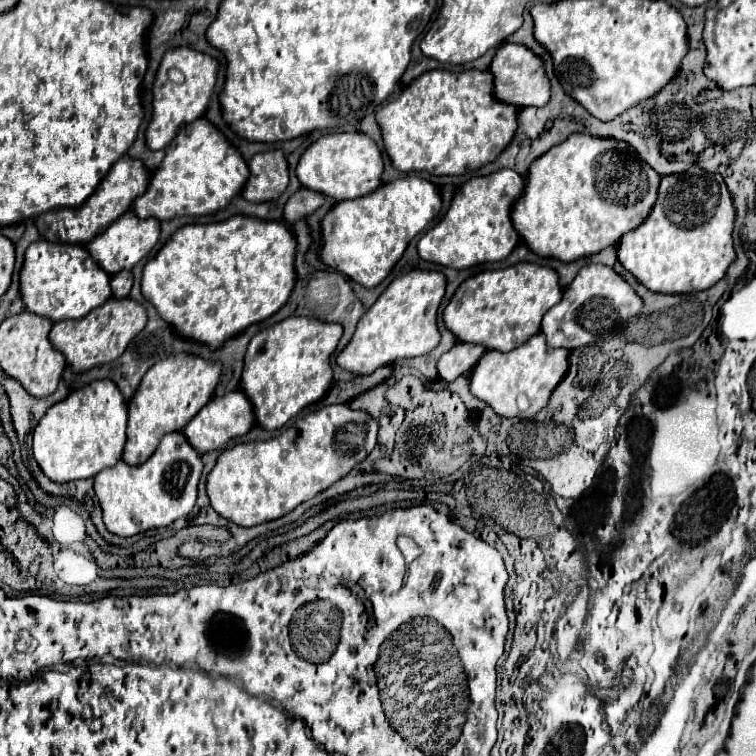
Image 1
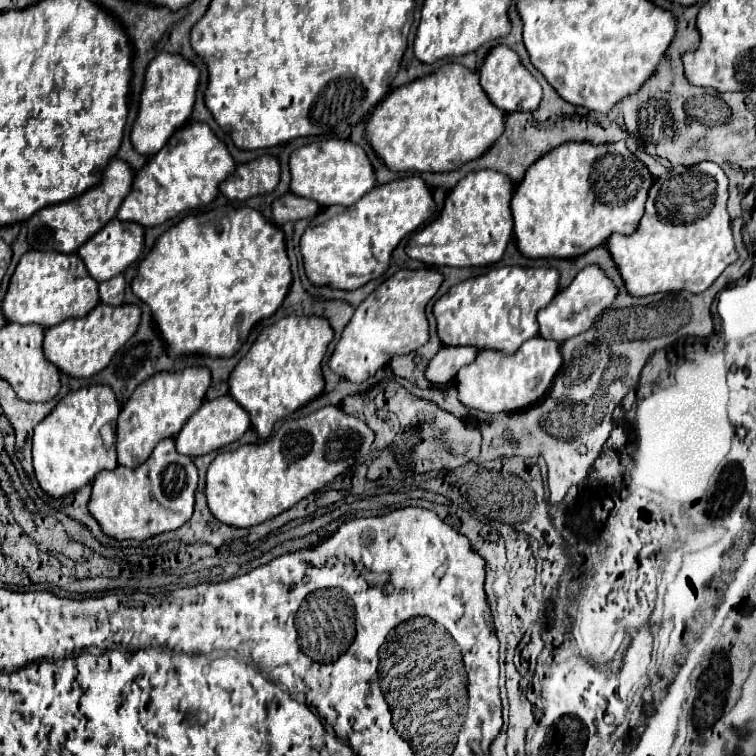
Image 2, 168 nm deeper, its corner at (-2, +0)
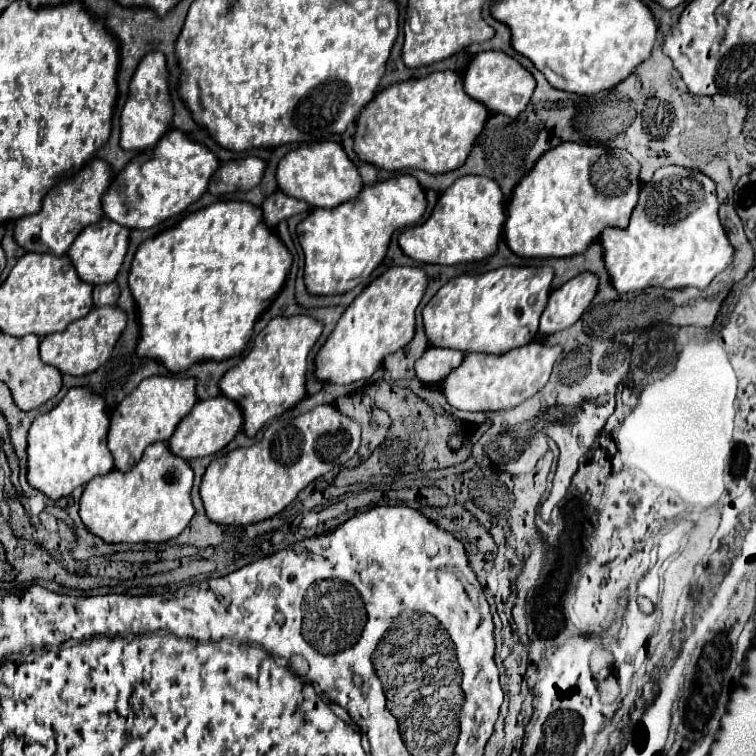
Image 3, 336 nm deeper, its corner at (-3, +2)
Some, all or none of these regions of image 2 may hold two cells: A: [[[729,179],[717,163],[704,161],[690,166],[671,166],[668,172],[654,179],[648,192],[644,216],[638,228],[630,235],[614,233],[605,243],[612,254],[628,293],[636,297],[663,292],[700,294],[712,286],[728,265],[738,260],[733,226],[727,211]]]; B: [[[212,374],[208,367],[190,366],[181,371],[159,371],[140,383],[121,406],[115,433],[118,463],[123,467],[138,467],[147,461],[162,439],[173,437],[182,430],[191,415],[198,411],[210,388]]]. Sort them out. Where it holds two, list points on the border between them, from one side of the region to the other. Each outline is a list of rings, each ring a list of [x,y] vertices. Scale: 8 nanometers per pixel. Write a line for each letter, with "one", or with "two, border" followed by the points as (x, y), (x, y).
A: one
B: one

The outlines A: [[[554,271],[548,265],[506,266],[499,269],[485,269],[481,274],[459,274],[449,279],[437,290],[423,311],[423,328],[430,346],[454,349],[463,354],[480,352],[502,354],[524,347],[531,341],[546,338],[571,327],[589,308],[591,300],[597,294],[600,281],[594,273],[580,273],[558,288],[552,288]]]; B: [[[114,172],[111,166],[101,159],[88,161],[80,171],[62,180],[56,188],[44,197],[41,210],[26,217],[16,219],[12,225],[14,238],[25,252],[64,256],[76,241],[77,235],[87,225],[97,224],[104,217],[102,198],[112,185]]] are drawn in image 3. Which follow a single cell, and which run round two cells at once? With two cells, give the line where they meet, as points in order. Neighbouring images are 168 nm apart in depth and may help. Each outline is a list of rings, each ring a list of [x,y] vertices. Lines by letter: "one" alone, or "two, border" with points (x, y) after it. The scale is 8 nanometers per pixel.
A: two, border (552, 288), (540, 314), (537, 330), (539, 336)
B: one

